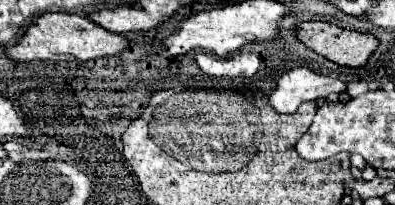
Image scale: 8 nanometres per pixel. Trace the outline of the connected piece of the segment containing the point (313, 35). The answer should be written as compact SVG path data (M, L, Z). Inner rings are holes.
M323 21L299 23L295 27L295 35L307 49L345 67L365 65L367 57L379 45L379 41L373 35L341 29L333 23Z

